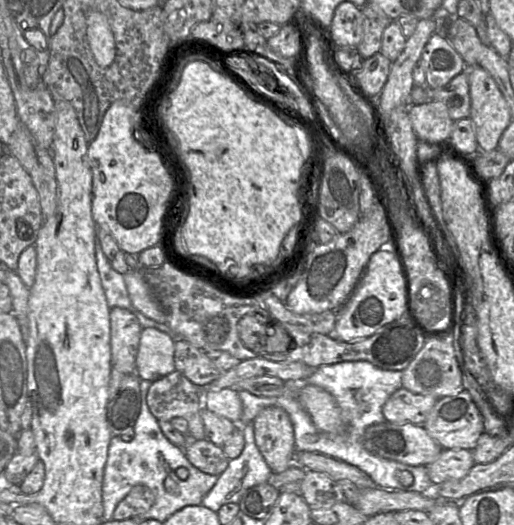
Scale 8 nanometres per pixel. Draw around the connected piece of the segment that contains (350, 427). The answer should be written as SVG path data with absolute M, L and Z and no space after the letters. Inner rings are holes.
M364 360L347 361L321 366L306 379L286 381L286 385L292 393L296 393L309 384L319 386L328 391L335 398L341 409L342 418L345 422L343 433L331 434L317 429L309 414L303 409L294 394L284 394L279 397L262 397L246 390L239 391L243 413L241 424L237 425L253 422L257 414L266 407L280 407L288 413L292 422L296 451L318 452L358 467L371 477L376 486L383 489L423 493L433 484L428 476L426 466L411 466L385 459L371 454L362 445L362 436L366 428L386 421L382 408L388 398L402 387L402 373L403 371L383 370ZM400 471L408 471L412 474L414 479L412 485L403 486L397 480L396 474Z

